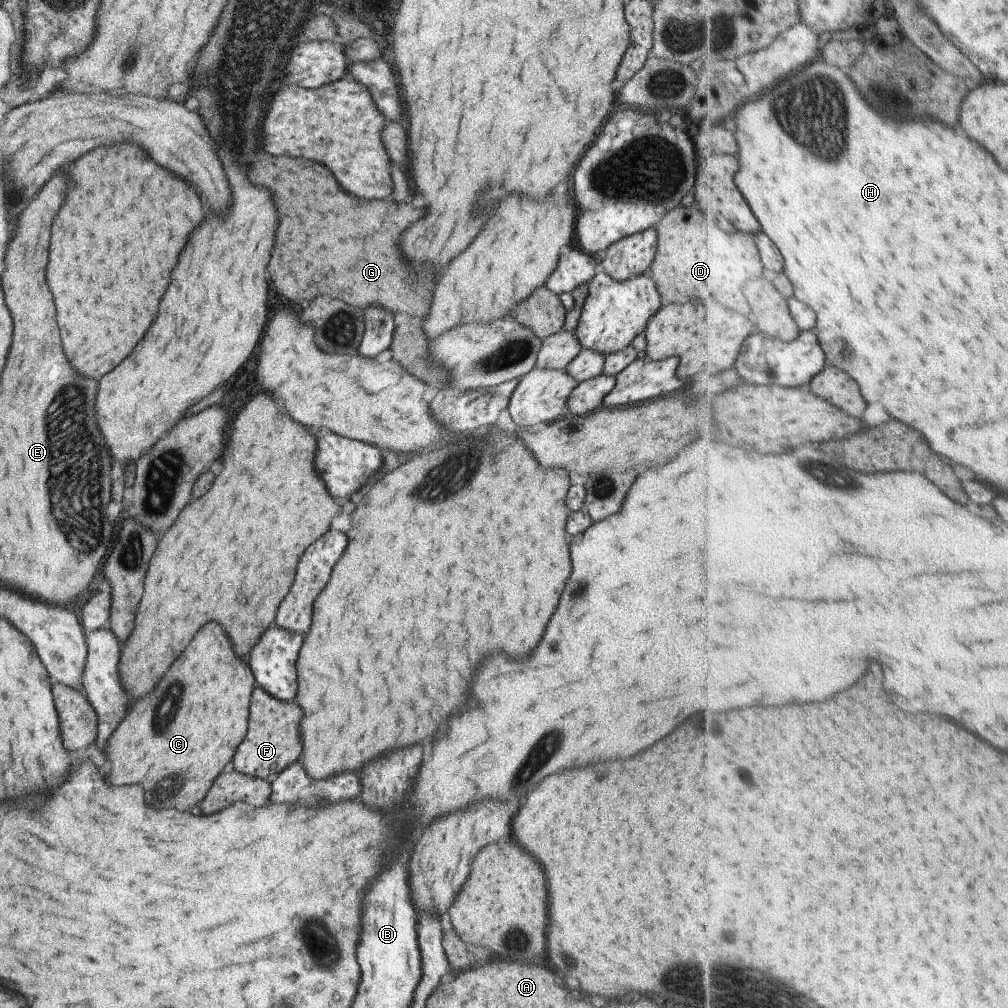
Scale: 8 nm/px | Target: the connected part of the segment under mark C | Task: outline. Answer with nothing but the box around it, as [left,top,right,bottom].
[105,622,256,809]

